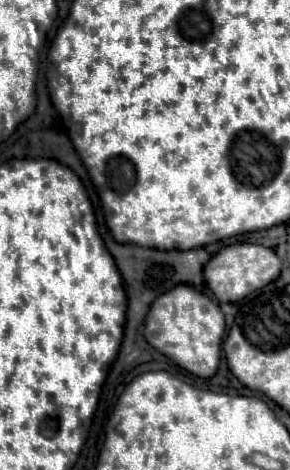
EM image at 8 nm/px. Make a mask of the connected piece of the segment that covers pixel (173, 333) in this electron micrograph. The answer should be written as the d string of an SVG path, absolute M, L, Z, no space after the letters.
M179 284L173 290L161 294L149 308L145 320L145 340L171 358L177 366L199 378L211 378L217 372L221 360L221 340L225 334L225 318L219 306L203 292Z

